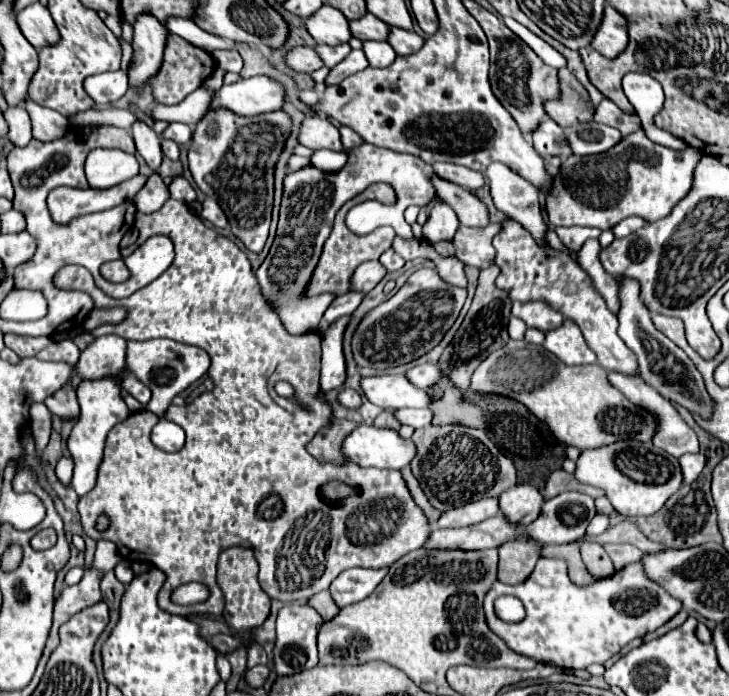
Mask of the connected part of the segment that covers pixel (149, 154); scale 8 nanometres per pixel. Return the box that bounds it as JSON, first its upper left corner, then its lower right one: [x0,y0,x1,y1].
[132,123,162,167]

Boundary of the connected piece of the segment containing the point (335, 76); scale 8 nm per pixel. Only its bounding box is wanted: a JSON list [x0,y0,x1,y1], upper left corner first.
[326,51,368,85]

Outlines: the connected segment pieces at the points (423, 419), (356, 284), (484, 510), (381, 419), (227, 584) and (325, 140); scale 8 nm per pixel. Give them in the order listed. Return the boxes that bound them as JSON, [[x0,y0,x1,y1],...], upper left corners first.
[[396,409,434,427],[352,261,386,293],[438,497,500,527],[374,409,402,429],[218,547,270,631],[300,115,344,151]]

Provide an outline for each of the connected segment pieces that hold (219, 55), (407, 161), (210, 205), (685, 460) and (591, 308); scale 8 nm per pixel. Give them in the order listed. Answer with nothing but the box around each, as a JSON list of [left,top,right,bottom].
[[212,51,242,73],[256,145,436,335],[200,199,228,229],[680,453,706,483],[492,221,638,373]]

